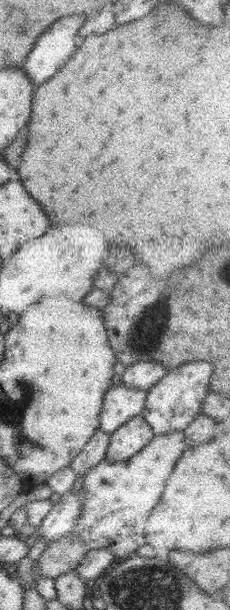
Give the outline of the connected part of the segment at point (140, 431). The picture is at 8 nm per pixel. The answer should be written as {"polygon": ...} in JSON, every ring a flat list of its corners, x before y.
{"polygon":[[142,415,132,417,111,434,104,460,126,460,142,450,153,436,152,427]]}

